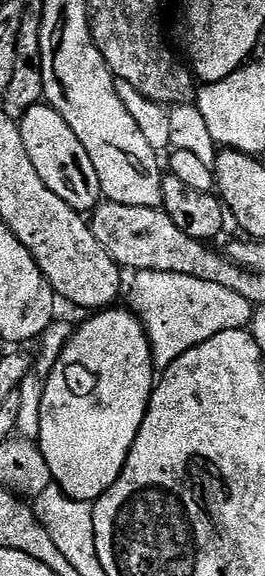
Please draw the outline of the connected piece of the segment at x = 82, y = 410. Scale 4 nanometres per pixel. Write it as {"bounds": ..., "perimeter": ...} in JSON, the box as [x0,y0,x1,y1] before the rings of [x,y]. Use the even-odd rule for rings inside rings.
{"bounds":[38,307,158,503],"perimeter":[[[109,307],[103,311],[93,312],[89,316],[92,318],[65,343],[60,358],[53,363],[52,370],[49,371],[48,377],[46,376],[46,380],[43,382],[44,394],[41,399],[40,435],[38,438],[40,452],[45,456],[47,466],[50,467],[53,482],[60,486],[61,491],[74,499],[89,503],[96,502],[115,483],[118,475],[122,475],[122,467],[134,447],[134,439],[142,427],[142,419],[146,419],[146,411],[152,398],[152,390],[158,380],[152,364],[152,344],[148,342],[148,333],[144,329],[144,325],[137,319],[135,313],[127,308],[124,308],[125,310],[118,308]]]}

